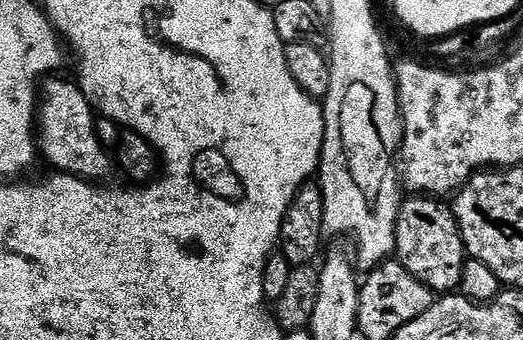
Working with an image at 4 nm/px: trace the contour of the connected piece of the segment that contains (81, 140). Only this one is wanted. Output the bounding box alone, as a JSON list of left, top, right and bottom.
[36,78,112,182]

